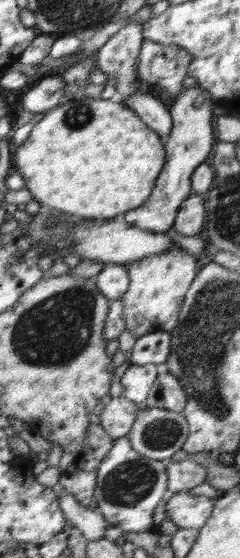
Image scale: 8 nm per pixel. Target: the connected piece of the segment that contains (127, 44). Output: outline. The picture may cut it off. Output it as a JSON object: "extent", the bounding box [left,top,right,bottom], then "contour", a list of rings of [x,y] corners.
{"extent":[97,20,143,101],"contour":[[[134,20],[126,22],[126,25],[98,50],[97,67],[105,75],[115,75],[113,82],[116,83],[116,98],[119,101],[136,95],[134,69],[139,69],[138,52],[143,41],[143,25]]]}

